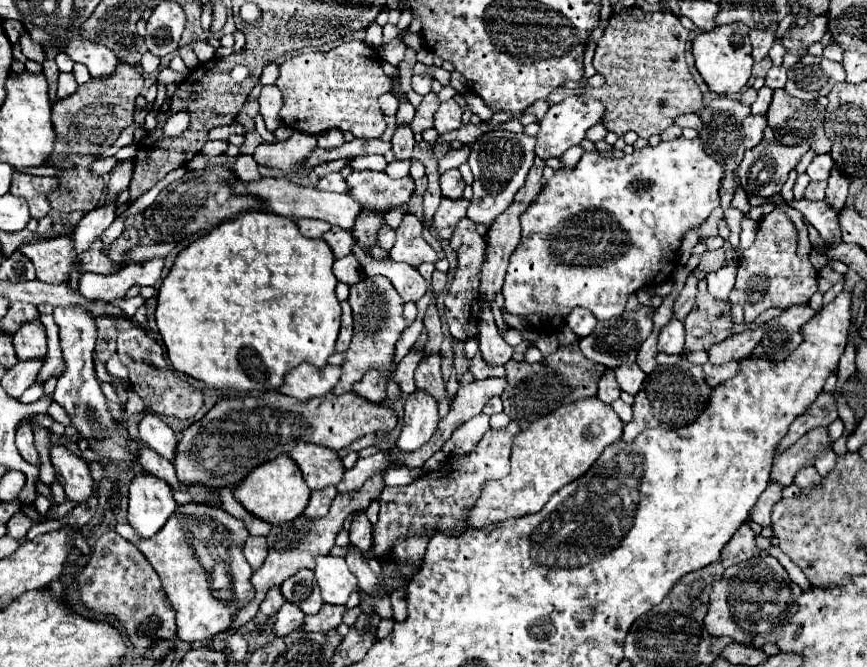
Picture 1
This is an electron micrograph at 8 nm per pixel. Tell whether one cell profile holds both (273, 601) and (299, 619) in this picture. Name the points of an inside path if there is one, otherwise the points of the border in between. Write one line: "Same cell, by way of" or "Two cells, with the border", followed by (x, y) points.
Two cells, with the border (273, 619), (274, 616), (279, 612), (279, 609), (284, 604), (286, 604), (286, 602)

